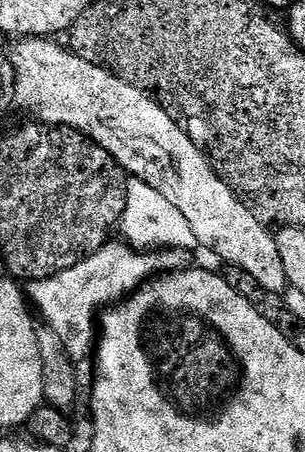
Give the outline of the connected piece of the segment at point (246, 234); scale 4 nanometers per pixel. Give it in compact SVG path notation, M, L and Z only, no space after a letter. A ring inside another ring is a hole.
M26 39L21 42L22 45L18 49L18 55L16 54L16 66L17 66L17 92L20 97L26 100L26 105L39 117L41 124L46 127L65 127L68 129L75 129L77 133L82 133L85 137L91 137L94 142L100 147L104 147L104 151L108 151L111 155L118 160L118 165L122 169L126 170L127 174L131 178L139 177L139 182L151 185L156 189L163 197L163 199L169 201L178 212L181 213L190 224L190 232L206 249L211 249L216 256L222 261L227 261L230 265L235 265L238 269L243 269L252 280L258 285L263 285L270 293L285 294L288 289L288 280L286 278L286 271L284 269L284 263L280 257L280 251L278 250L278 242L273 232L269 233L267 226L264 224L261 217L254 212L253 208L239 194L236 192L233 185L230 184L213 166L209 156L203 150L198 148L198 144L194 142L191 137L186 133L185 129L170 116L170 111L162 106L161 101L150 96L149 93L145 93L143 89L137 89L132 87L124 79L120 79L116 74L111 73L108 69L103 69L101 65L93 65L88 63L77 53L71 51L65 44L57 45L57 40L54 39Z

